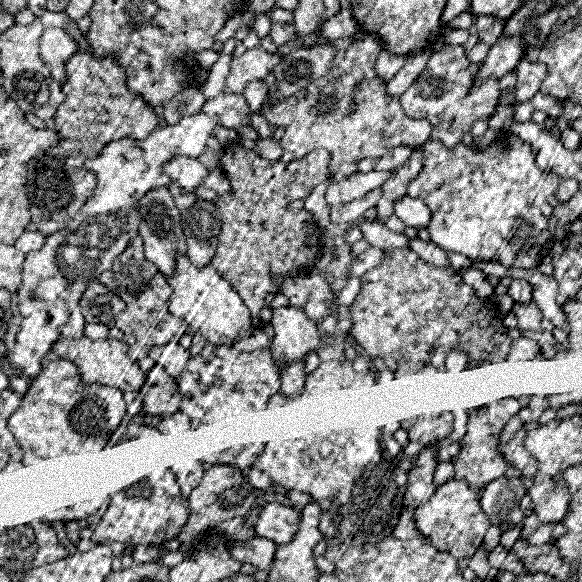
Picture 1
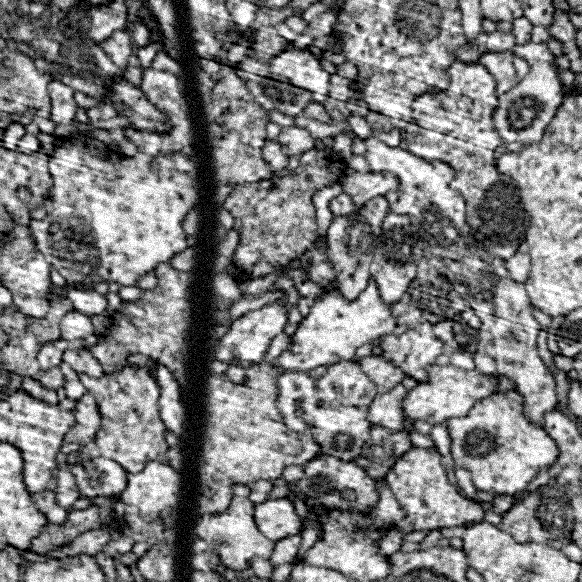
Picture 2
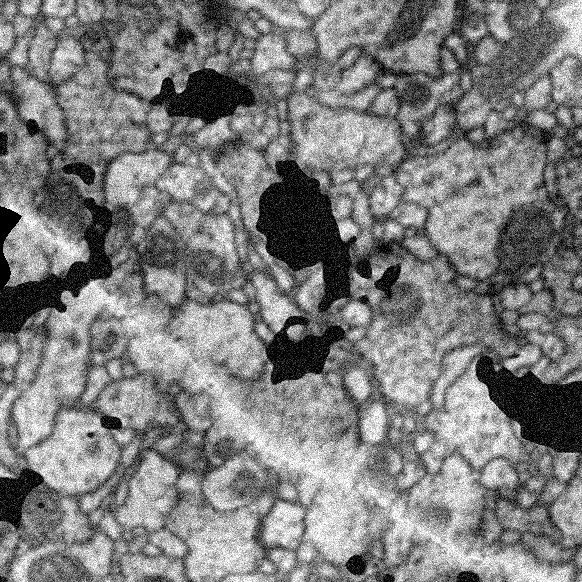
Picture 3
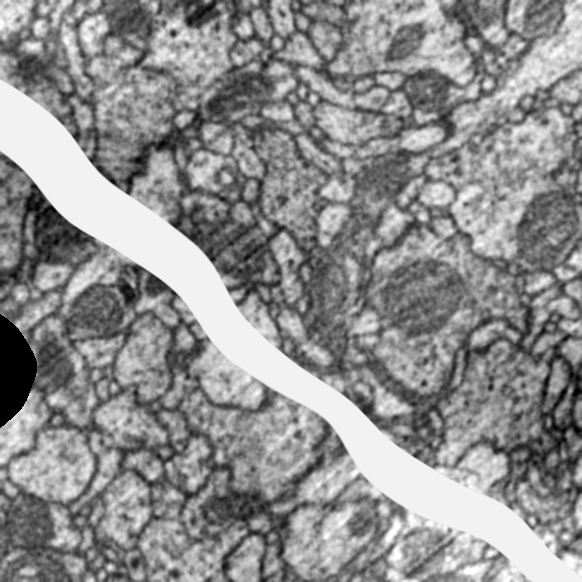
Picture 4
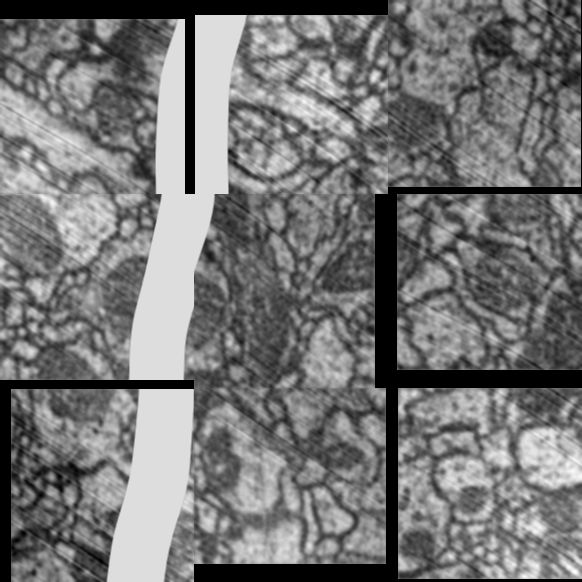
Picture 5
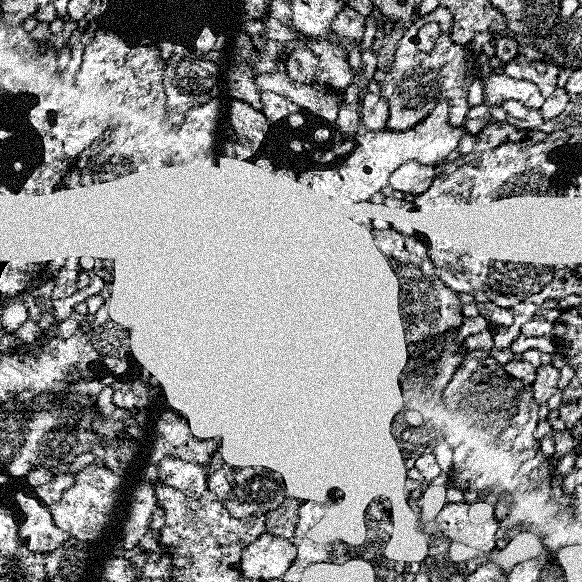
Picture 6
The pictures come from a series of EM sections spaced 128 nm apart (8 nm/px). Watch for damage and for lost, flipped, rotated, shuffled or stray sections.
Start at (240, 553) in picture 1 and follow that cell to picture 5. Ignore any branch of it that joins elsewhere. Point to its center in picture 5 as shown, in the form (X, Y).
(328, 546)

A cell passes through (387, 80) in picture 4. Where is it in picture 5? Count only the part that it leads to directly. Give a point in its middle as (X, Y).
(151, 108)

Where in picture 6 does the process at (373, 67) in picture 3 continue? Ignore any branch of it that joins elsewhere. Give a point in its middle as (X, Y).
(335, 71)

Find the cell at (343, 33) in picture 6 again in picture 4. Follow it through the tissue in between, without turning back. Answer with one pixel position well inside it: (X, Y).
(326, 38)

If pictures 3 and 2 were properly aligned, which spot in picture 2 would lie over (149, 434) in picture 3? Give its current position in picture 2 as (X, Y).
(424, 430)

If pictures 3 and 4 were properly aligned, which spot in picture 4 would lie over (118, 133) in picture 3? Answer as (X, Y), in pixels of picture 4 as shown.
(144, 114)

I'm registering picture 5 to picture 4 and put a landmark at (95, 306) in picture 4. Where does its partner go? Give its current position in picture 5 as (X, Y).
(508, 277)

